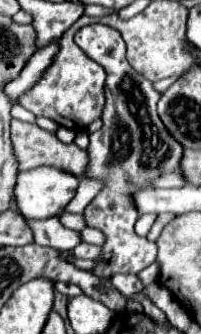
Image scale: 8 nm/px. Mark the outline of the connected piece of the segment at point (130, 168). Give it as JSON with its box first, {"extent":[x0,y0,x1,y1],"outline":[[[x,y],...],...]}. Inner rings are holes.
{"extent":[75,24,183,278],"outline":[[[89,24],[75,34],[75,44],[107,72],[107,104],[101,116],[103,128],[89,136],[89,166],[83,174],[85,178],[97,178],[103,182],[103,188],[83,212],[87,226],[105,234],[101,254],[95,260],[91,274],[97,278],[111,278],[113,274],[139,274],[139,270],[155,262],[157,246],[149,244],[147,238],[137,236],[133,230],[139,218],[133,202],[135,190],[153,188],[151,184],[163,174],[163,168],[165,172],[179,172],[183,146],[179,146],[179,142],[167,134],[167,128],[157,114],[161,94],[149,80],[129,66],[125,60],[125,42],[115,28],[105,24]]]}

